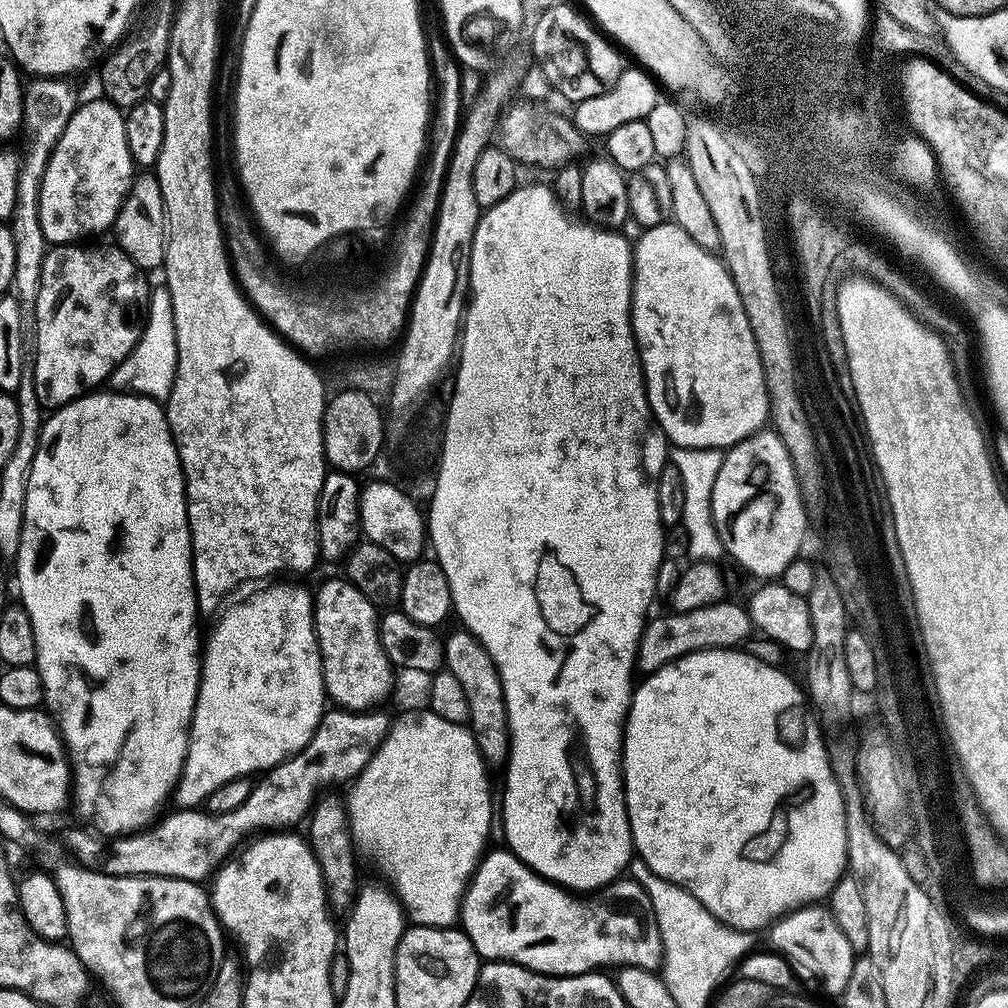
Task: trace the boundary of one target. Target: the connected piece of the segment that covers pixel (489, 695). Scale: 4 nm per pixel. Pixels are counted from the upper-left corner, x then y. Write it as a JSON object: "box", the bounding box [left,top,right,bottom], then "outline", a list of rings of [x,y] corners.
{"box":[444,630,510,765],"outline":[[[467,630],[459,631],[444,636],[444,668],[450,674],[454,674],[454,678],[458,678],[458,683],[462,685],[462,690],[466,690],[466,703],[470,705],[467,727],[480,748],[485,764],[507,765],[510,750],[508,715],[498,670],[490,654],[486,654],[482,642],[478,642],[478,638],[474,638],[474,634],[470,634]]]}

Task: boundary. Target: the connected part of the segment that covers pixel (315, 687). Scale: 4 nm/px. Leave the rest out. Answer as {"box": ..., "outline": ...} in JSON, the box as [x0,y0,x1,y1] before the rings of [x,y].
{"box":[174,584,326,810],"outline":[[[276,584],[269,592],[260,592],[257,596],[248,596],[241,604],[236,604],[216,625],[212,633],[207,633],[202,644],[202,663],[200,666],[200,689],[196,695],[196,705],[192,715],[192,727],[188,730],[188,753],[184,759],[184,767],[180,769],[180,780],[174,793],[175,807],[180,810],[196,810],[207,801],[218,786],[226,786],[226,782],[243,780],[251,777],[251,772],[263,774],[270,768],[298,754],[314,738],[314,730],[326,711],[326,693],[324,690],[324,671],[320,665],[320,643],[316,641],[316,617],[314,615],[314,596],[300,584]]]}

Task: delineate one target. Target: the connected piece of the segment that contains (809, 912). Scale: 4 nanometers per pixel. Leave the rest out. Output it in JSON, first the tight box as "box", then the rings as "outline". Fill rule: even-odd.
{"box":[771,906,856,997],"outline":[[[809,906],[789,912],[787,916],[771,925],[771,947],[791,961],[797,969],[805,968],[812,976],[820,979],[820,984],[830,995],[839,997],[846,990],[846,982],[850,982],[850,970],[854,966],[856,956],[850,942],[838,930],[838,922],[834,922],[832,911],[827,906]]]}

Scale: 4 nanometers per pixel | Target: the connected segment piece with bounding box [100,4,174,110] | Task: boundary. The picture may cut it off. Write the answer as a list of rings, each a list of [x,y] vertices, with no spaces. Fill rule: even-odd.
[[[160,4],[157,8],[150,9],[145,14],[144,21],[137,28],[135,25],[124,39],[103,57],[104,65],[100,68],[103,95],[117,108],[121,110],[133,108],[137,102],[147,97],[150,78],[160,68],[165,67],[173,19],[174,12],[171,7],[168,9],[166,5]]]

